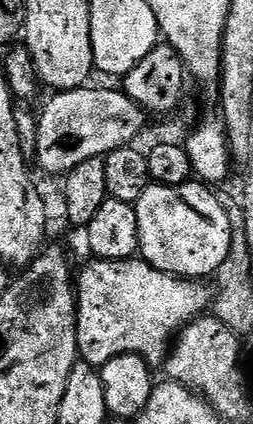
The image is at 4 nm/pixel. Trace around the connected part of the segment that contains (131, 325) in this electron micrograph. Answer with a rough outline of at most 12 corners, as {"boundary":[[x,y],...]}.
{"boundary":[[146,260],[75,284],[77,351],[164,365],[211,292]]}

